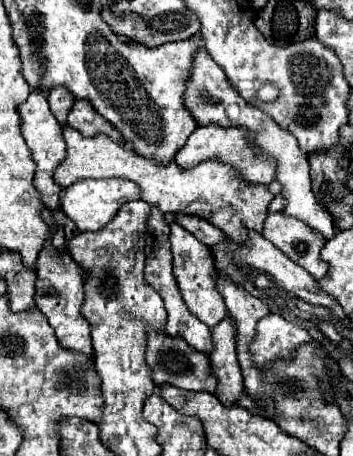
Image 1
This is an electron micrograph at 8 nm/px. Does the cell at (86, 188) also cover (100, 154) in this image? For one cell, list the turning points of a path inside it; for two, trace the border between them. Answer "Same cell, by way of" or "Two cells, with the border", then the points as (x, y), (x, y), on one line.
Two cells, with the border (63, 190), (68, 189), (68, 187), (71, 187), (80, 179), (124, 178), (140, 186), (141, 200)

